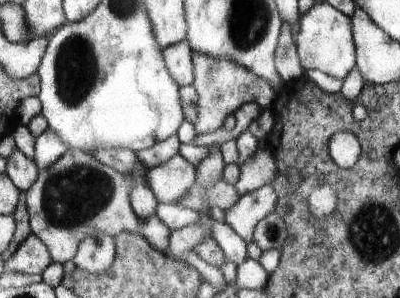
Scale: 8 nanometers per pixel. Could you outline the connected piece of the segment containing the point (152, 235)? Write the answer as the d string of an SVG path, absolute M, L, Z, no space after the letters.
M70 148L60 162L41 172L34 187L26 192L33 233L48 245L54 261L63 264L76 259L86 238L98 234L114 237L121 232L143 235L151 245L167 255L170 231L156 214L147 222L139 220L131 203L134 183L134 176L108 167L85 151Z

